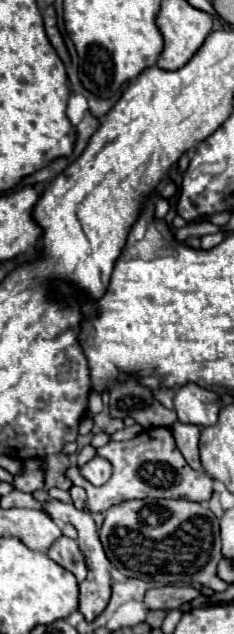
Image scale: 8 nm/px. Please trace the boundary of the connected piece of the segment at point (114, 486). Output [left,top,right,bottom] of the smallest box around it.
[68,426,212,512]

